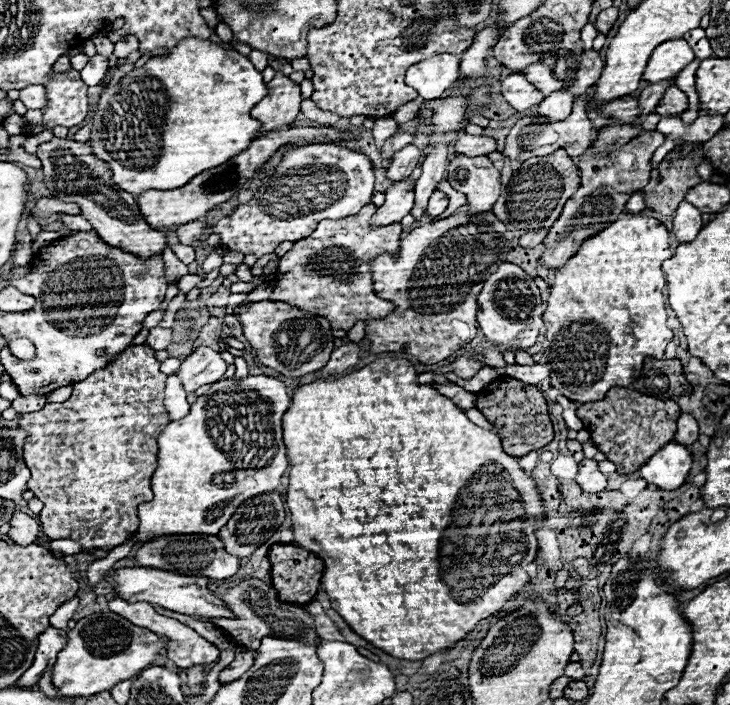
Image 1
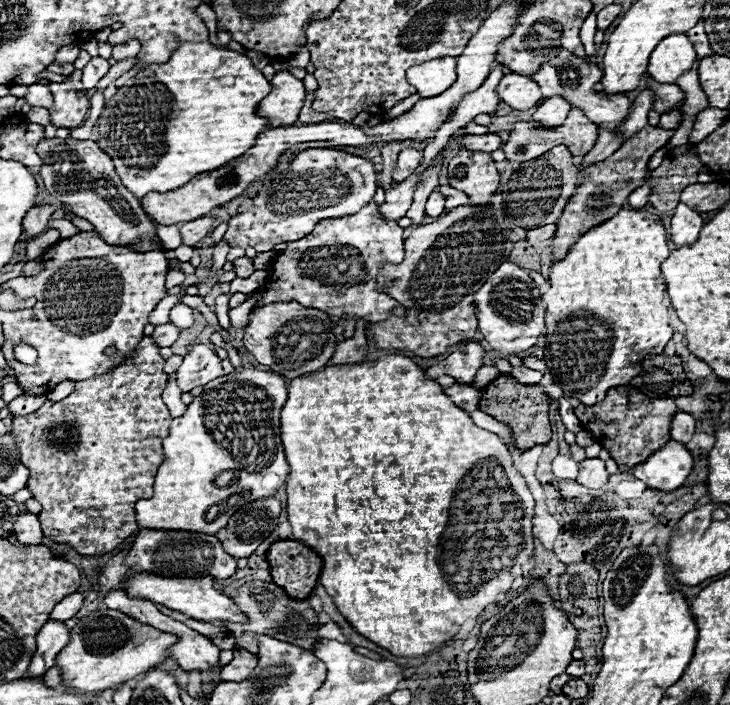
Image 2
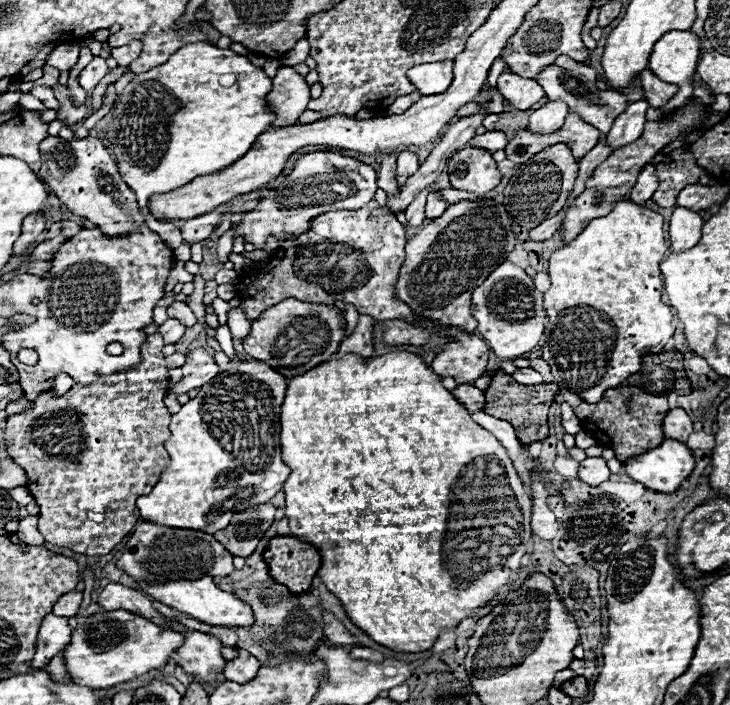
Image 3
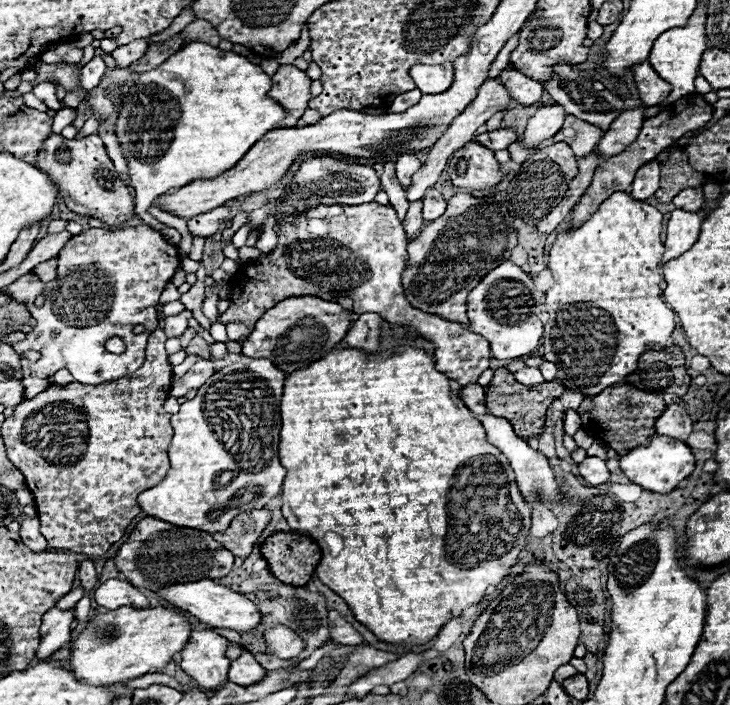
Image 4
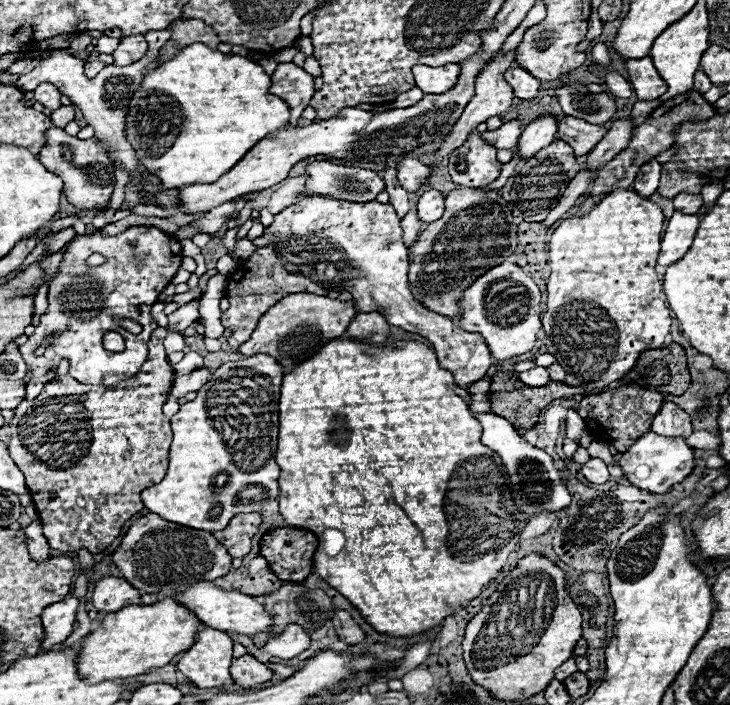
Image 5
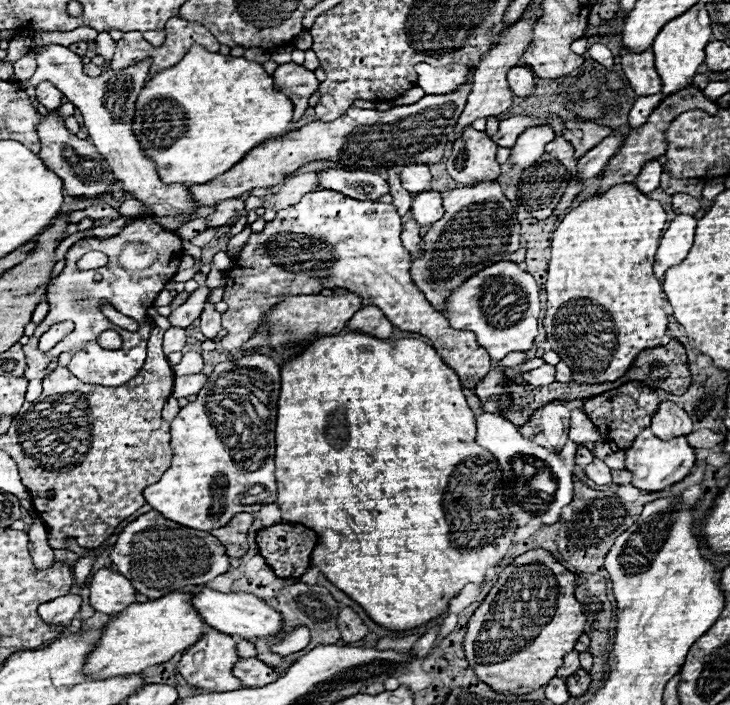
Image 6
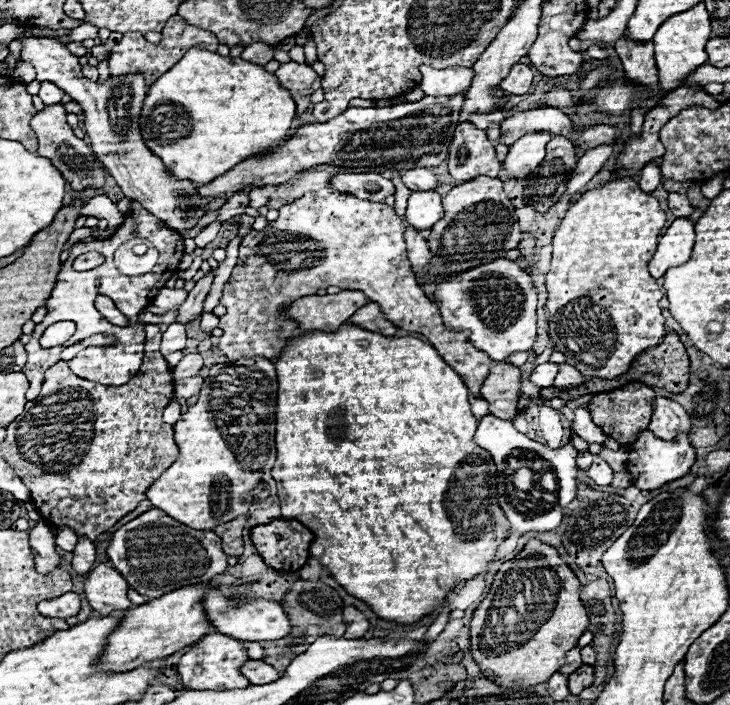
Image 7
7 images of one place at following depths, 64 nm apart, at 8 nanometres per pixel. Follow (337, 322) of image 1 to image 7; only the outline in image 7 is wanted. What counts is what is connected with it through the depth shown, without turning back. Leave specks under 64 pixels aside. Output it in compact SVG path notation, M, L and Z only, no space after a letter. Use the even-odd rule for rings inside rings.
M324 188L318 192L306 192L302 198L294 200L280 208L280 216L274 222L268 222L264 230L252 230L240 244L240 258L232 270L230 280L226 282L220 304L226 306L226 314L220 316L220 328L224 334L220 336L218 348L228 360L248 358L248 356L264 356L268 360L276 358L284 348L286 340L298 330L296 322L286 318L284 308L288 308L296 298L316 294L322 288L338 286L338 288L356 288L362 290L370 302L378 302L384 308L388 320L392 320L398 328L408 332L424 334L432 346L440 352L440 356L452 366L454 372L462 376L468 390L478 396L480 386L484 384L492 360L484 356L484 352L472 348L468 344L466 332L446 330L440 318L438 304L432 302L420 284L416 282L416 274L410 270L406 244L404 244L404 222L394 212L392 206L382 202L358 200L352 194L338 192L336 188Z

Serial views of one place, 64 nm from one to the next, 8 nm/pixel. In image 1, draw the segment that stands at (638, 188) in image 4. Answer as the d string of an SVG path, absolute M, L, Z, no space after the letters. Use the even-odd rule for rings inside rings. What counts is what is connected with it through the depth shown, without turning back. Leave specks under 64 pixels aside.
M634 192L626 204L626 212L642 212L646 208L644 192Z

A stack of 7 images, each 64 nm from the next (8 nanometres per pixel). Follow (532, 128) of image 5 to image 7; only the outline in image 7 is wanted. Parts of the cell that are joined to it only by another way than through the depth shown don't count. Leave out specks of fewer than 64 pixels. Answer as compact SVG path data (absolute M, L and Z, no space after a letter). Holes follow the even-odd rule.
M534 132L522 136L510 146L506 160L502 162L512 180L526 180L536 166L544 160L544 148L552 136L548 132Z

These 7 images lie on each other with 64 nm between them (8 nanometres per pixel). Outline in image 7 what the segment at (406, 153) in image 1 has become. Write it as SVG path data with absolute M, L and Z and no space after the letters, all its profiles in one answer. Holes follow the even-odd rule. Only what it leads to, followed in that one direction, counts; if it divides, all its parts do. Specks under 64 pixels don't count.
M430 168L406 170L402 174L402 180L412 192L430 192L430 190L436 190L438 186L438 178Z

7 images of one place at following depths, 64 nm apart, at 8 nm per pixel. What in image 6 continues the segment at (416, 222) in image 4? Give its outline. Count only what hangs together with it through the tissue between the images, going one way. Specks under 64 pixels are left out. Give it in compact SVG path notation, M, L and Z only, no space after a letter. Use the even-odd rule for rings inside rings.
M410 218L410 220L406 220L402 224L402 228L404 228L402 230L402 242L404 242L404 246L412 254L412 260L420 260L424 256L424 250L420 248L420 240L422 240L420 226L418 224L412 224L412 218Z

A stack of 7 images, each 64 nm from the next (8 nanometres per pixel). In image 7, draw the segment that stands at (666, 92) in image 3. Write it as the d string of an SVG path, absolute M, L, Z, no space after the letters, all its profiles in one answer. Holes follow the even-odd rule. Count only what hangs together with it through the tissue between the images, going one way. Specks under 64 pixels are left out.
M622 36L614 50L618 52L624 74L630 80L638 80L648 88L658 88L658 70L654 64L654 44L652 42L636 42Z

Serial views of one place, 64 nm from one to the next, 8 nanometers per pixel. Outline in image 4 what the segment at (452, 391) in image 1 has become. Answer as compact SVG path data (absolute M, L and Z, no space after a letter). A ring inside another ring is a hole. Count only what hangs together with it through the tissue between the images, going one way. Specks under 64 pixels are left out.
M468 384L466 388L462 388L460 398L466 402L466 406L474 412L474 414L486 414L486 388L480 384Z

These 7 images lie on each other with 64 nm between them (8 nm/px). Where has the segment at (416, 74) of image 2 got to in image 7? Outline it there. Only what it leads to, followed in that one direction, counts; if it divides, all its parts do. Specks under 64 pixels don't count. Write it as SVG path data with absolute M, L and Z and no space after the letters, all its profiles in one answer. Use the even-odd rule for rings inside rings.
M420 66L420 72L422 72L422 90L428 96L466 94L468 86L472 84L472 78L474 78L470 68L436 70L430 66Z

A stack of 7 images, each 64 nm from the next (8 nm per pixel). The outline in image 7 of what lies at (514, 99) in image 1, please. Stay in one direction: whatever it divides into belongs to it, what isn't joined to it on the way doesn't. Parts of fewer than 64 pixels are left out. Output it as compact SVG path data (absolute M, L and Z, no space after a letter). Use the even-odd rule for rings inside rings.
M518 62L518 64L512 66L508 76L500 82L500 88L506 94L526 94L530 84L532 84L532 70L530 70L530 66Z

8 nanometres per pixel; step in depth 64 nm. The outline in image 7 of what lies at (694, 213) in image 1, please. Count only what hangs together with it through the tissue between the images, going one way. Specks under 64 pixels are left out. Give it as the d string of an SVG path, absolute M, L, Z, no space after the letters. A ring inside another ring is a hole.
M676 218L672 226L666 230L666 234L660 236L658 250L648 262L650 274L654 278L660 278L666 274L668 268L688 262L692 246L694 246L694 224L686 218Z

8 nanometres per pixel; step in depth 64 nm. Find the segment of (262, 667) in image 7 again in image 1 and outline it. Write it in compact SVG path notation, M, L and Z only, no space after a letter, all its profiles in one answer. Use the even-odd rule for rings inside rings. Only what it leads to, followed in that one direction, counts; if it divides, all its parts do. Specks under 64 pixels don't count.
M248 650L236 652L234 662L232 662L228 668L224 668L224 670L220 672L220 682L226 684L226 682L238 680L244 672L248 672L248 670L252 668L252 664L254 664L254 654L252 654L252 652L248 652Z

